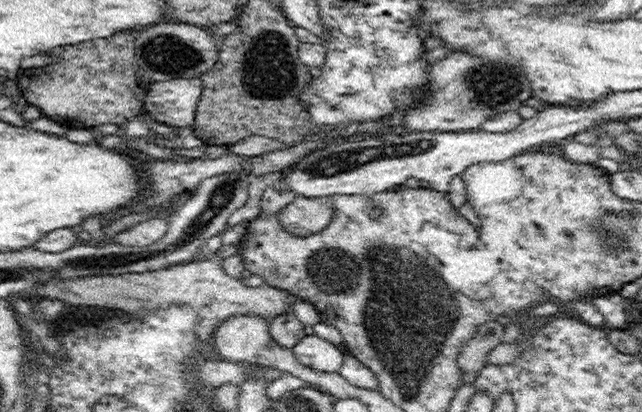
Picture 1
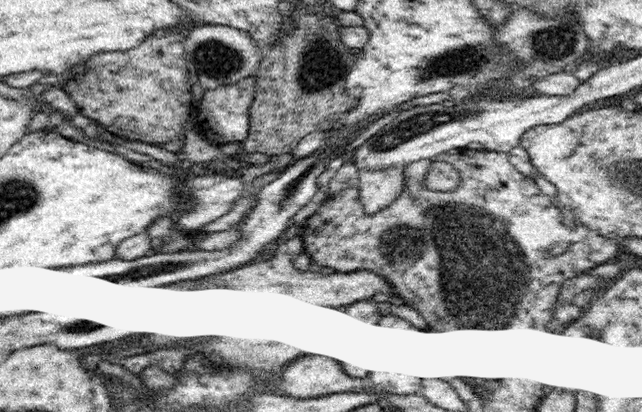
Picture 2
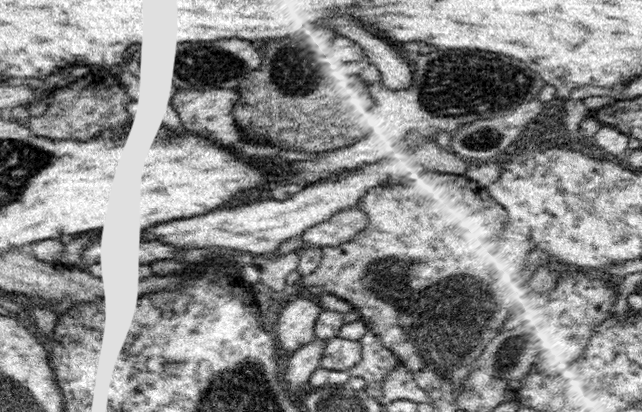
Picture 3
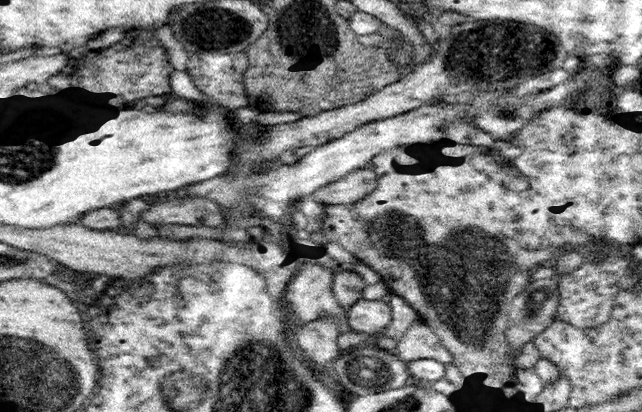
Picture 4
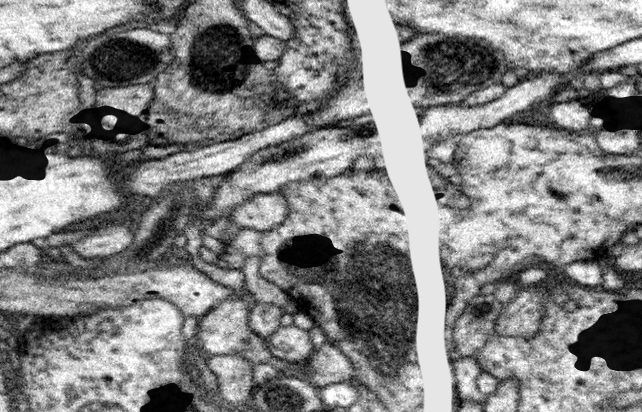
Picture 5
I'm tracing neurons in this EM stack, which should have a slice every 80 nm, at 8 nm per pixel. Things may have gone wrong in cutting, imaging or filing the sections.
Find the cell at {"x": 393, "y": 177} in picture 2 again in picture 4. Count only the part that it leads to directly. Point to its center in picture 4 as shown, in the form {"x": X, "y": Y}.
{"x": 360, "y": 184}

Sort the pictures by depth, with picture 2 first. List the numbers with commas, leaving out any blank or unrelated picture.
2, 1, 5, 4, 3

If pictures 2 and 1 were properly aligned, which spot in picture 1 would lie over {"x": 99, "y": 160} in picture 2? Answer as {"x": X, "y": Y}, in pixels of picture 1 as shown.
{"x": 41, "y": 148}

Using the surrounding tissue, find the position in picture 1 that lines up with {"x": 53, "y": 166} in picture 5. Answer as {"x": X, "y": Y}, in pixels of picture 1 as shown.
{"x": 99, "y": 154}

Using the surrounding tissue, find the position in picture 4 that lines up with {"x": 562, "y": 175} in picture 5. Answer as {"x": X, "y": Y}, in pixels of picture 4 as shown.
{"x": 624, "y": 160}

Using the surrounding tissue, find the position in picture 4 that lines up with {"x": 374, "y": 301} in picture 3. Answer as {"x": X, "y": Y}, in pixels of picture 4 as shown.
{"x": 389, "y": 260}

